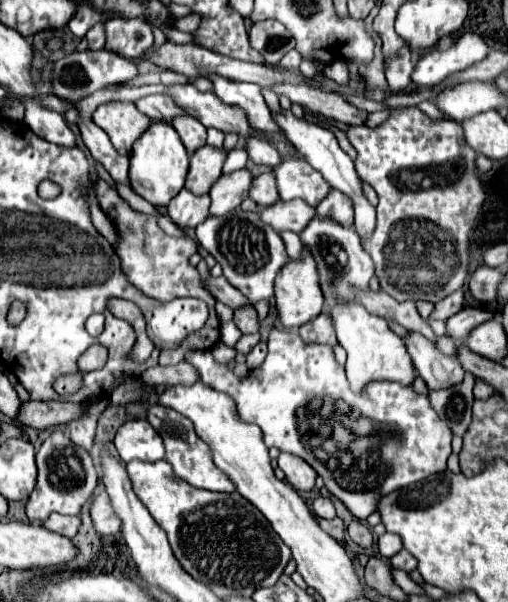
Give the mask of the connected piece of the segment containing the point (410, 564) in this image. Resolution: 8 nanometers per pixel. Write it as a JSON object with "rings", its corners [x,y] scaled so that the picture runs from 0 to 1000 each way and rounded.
{"rings":[[[789,912],[781,922],[774,922],[774,925],[766,929],[766,935],[770,935],[770,942],[793,945],[793,949],[801,949],[801,952],[809,952],[809,949],[821,945],[821,929],[817,929],[805,915],[797,915],[797,912]]]}

